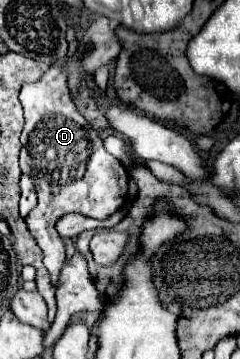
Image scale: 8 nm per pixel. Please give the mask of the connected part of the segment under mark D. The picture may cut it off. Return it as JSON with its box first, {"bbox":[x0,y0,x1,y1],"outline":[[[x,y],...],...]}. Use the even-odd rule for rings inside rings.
{"bbox":[19,60,129,284],"outline":[[[61,60],[49,66],[37,82],[25,84],[19,100],[25,110],[25,128],[21,132],[21,170],[23,174],[33,176],[39,196],[39,204],[29,212],[25,222],[45,254],[43,264],[47,266],[53,284],[57,284],[59,270],[65,262],[65,246],[55,232],[55,222],[69,212],[105,220],[121,210],[127,202],[129,172],[103,148],[97,130],[93,130],[77,112],[69,98]]]}

